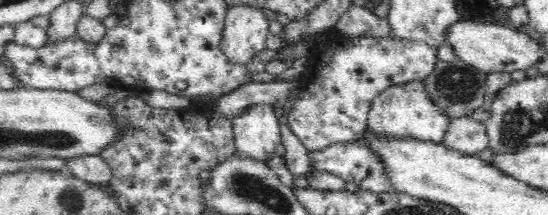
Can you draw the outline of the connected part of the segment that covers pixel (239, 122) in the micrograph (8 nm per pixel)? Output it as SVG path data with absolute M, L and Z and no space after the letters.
M263 103L245 109L234 118L234 145L241 158L267 162L282 144L279 118L273 105Z

